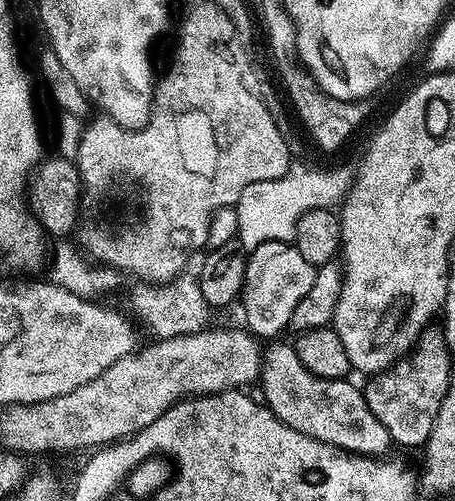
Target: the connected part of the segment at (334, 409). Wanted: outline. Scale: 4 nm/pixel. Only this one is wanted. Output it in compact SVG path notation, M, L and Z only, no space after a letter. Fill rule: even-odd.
M273 342L265 348L263 352L262 371L260 374L260 386L262 385L263 402L266 407L273 411L281 422L293 430L300 431L310 438L329 445L336 446L348 453L360 454L363 457L383 458L387 456L390 449L393 450L394 444L391 436L388 435L388 429L380 423L376 415L372 414L368 407L365 392L350 383L348 379L340 380L324 379L322 376L313 375L304 363L300 362L300 357L296 355L295 349L291 344Z

